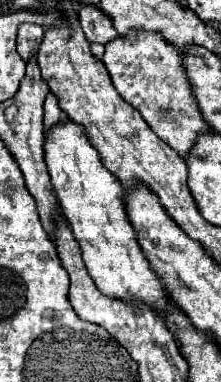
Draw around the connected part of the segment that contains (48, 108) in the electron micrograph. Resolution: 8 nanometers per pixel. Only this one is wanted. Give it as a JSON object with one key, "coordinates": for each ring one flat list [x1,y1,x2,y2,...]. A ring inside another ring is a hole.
{"coordinates":[[49,94,45,100,45,132,49,132,53,126,59,124,59,116,61,116,61,108,57,104,55,94]]}

